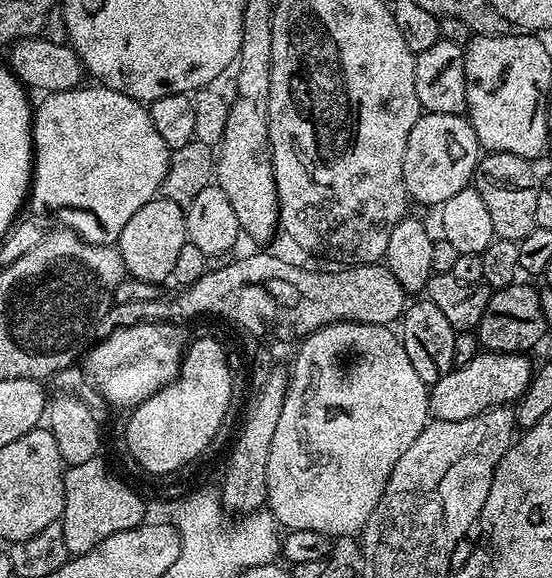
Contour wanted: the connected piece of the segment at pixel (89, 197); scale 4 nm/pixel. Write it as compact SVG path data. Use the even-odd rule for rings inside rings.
M82 85L70 91L50 91L42 98L45 100L38 107L36 104L35 110L31 115L33 125L33 153L35 156L31 176L31 203L33 199L35 206L50 207L51 210L57 211L58 217L61 218L60 226L75 232L79 238L86 239L89 243L113 245L116 244L117 238L123 233L123 225L127 225L127 221L131 221L131 217L135 217L135 213L139 213L139 209L143 209L143 205L147 205L147 201L158 198L161 190L161 182L167 173L171 149L163 141L163 137L159 137L155 125L151 125L149 108L146 104L139 102L137 99L127 97L110 87L100 85L92 86Z

